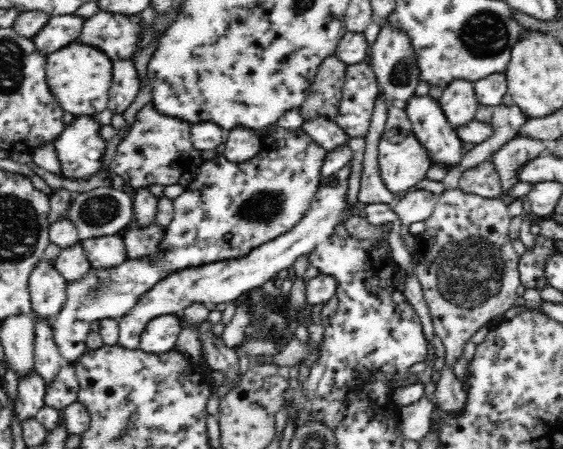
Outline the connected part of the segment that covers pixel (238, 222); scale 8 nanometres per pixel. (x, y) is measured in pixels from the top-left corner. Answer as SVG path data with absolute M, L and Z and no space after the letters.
M278 126L278 130L273 135L263 139L262 149L248 162L234 164L228 162L222 154L202 162L198 166L196 176L185 187L185 191L173 200L173 219L164 236L160 238L158 253L152 256L129 258L116 268L101 270L91 268L82 280L67 283L66 302L51 325L54 342L63 356L64 363L74 365L88 351L85 342L91 331L92 320L103 318L118 320L147 290L170 273L210 262L244 257L252 249L275 240L276 237L296 226L319 189L320 166L326 155L325 150L304 131L303 127L288 132Z

